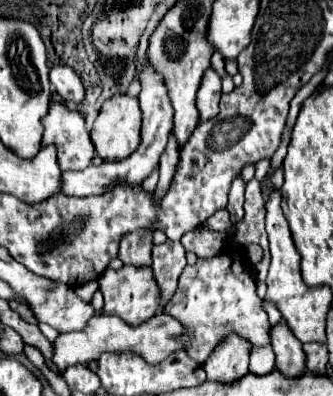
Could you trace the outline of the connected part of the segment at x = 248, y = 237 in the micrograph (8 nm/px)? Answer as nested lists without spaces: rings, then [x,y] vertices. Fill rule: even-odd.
[[[253,178],[245,188],[245,218],[233,228],[233,244],[237,248],[245,248],[247,244],[259,244],[263,248],[263,259],[255,265],[256,280],[265,282],[270,252],[267,232],[265,232],[265,202],[261,198],[261,186]]]

